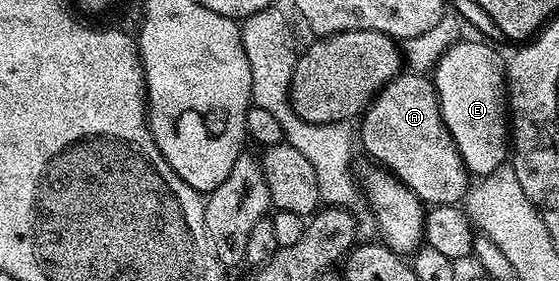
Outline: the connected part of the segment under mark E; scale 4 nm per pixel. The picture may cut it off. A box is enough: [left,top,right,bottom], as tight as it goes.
[431,39,511,179]

